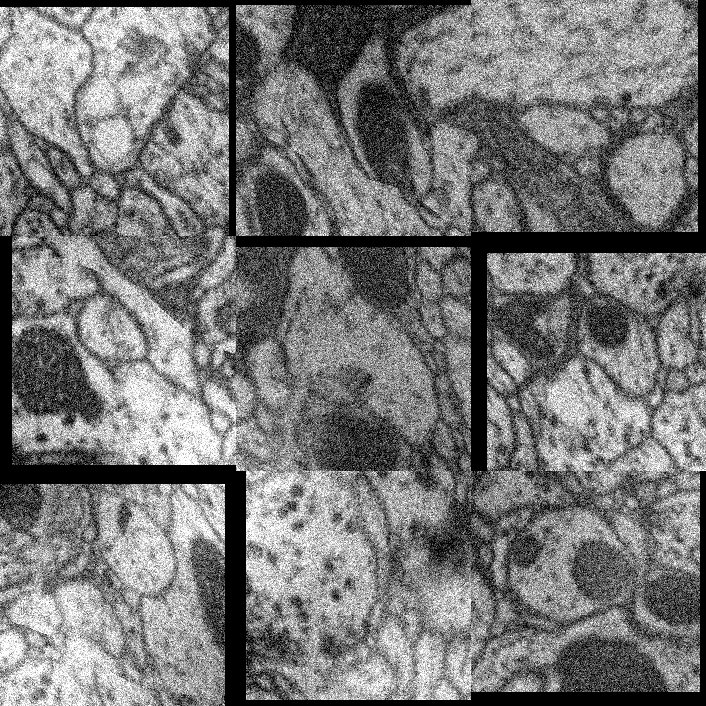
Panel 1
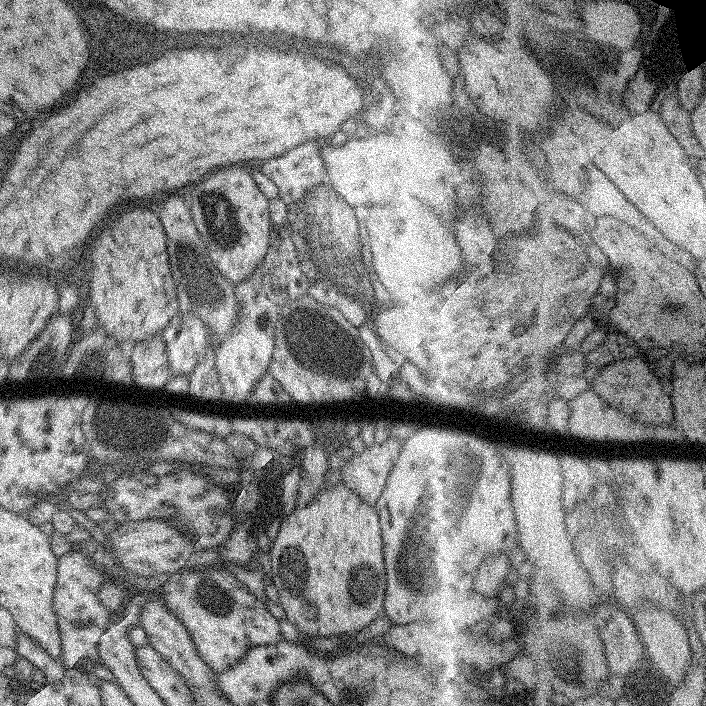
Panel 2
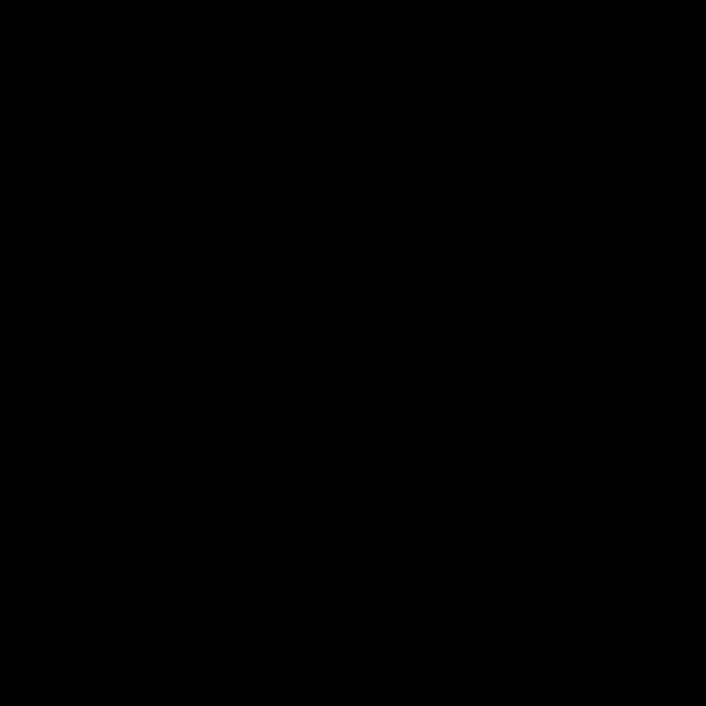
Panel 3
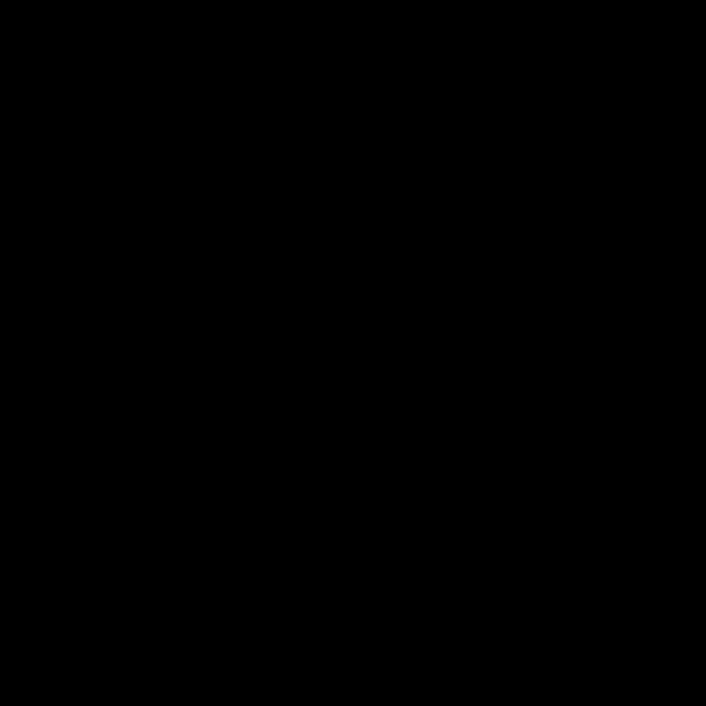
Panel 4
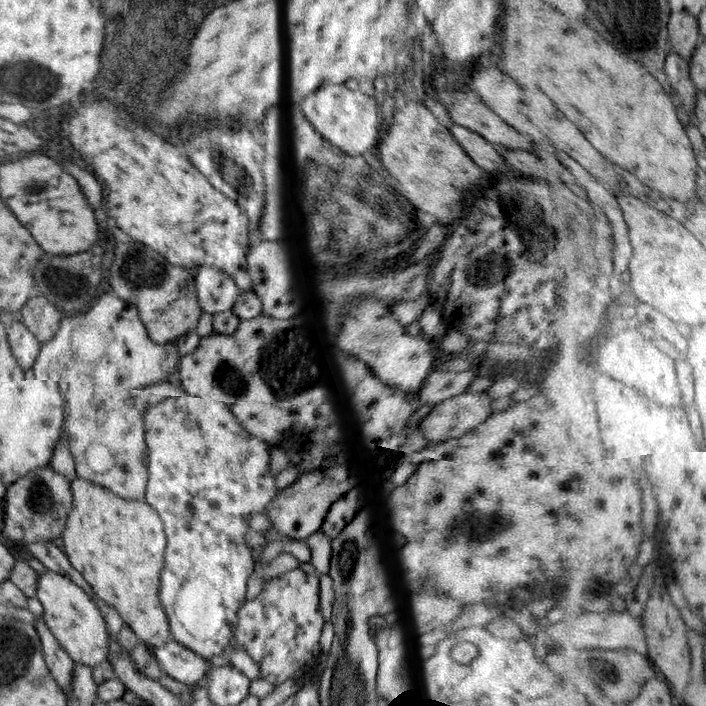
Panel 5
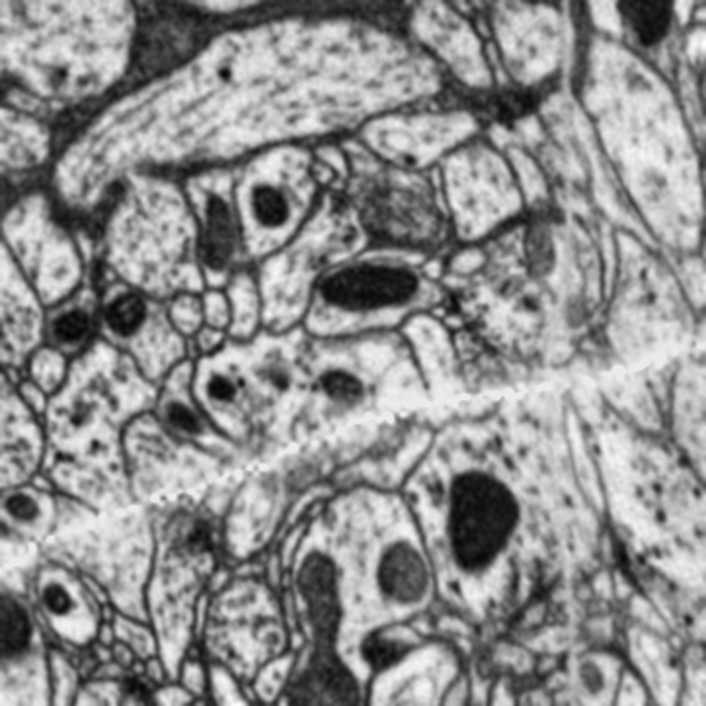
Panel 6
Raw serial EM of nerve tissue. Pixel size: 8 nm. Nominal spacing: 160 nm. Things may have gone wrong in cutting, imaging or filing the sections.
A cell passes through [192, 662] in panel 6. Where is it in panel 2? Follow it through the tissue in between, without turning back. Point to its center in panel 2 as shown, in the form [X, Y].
[163, 680]

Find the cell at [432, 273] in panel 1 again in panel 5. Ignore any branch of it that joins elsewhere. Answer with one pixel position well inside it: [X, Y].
[685, 29]

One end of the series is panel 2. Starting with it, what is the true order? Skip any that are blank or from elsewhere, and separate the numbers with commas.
2, 6, 5, 1

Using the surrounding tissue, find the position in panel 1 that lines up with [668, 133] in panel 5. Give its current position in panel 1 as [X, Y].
[420, 397]

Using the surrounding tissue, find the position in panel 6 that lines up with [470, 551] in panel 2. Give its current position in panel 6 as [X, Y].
[514, 584]

